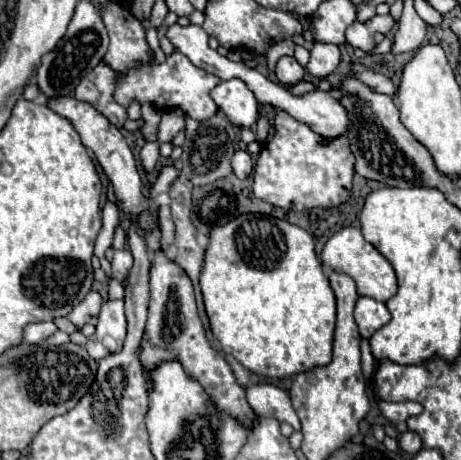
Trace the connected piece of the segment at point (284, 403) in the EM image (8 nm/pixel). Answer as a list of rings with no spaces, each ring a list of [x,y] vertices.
[[[265,383],[265,385],[251,385],[245,389],[245,393],[247,393],[247,401],[251,409],[259,417],[275,417],[277,421],[289,423],[295,431],[301,429],[299,417],[293,411],[291,399],[283,389]]]

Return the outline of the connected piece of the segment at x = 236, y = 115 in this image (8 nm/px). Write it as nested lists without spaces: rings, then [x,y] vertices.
[[[241,79],[221,81],[211,91],[211,97],[217,103],[217,107],[223,109],[223,113],[229,117],[231,123],[241,127],[255,125],[259,117],[259,103],[255,93],[247,87],[245,81]]]

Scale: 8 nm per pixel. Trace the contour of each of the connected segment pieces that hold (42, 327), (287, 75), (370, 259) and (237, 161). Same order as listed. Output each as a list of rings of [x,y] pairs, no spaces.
[[[45,321],[45,323],[29,323],[25,327],[25,335],[23,339],[31,345],[39,345],[41,341],[45,341],[49,335],[53,335],[57,331],[57,325],[53,321]]]
[[[281,57],[277,61],[277,67],[275,67],[275,75],[279,79],[281,85],[293,85],[295,81],[299,79],[305,79],[307,77],[307,71],[297,63],[295,57]]]
[[[345,227],[339,233],[335,233],[325,243],[323,253],[321,253],[321,261],[323,261],[323,265],[353,277],[359,295],[367,295],[367,297],[373,297],[373,299],[385,303],[387,299],[391,299],[397,293],[397,277],[395,277],[391,263],[371,243],[367,243],[363,239],[363,235],[357,227]]]
[[[237,151],[237,153],[233,155],[231,165],[233,165],[233,173],[235,173],[239,179],[249,177],[251,171],[253,171],[253,159],[251,159],[251,155],[249,155],[247,151]]]

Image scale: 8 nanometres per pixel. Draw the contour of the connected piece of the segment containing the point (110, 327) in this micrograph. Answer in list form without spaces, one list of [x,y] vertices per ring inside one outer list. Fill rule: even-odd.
[[[123,299],[117,301],[105,301],[101,307],[101,313],[97,317],[97,339],[103,339],[105,335],[113,337],[117,341],[117,347],[125,341],[125,311],[123,311]]]

